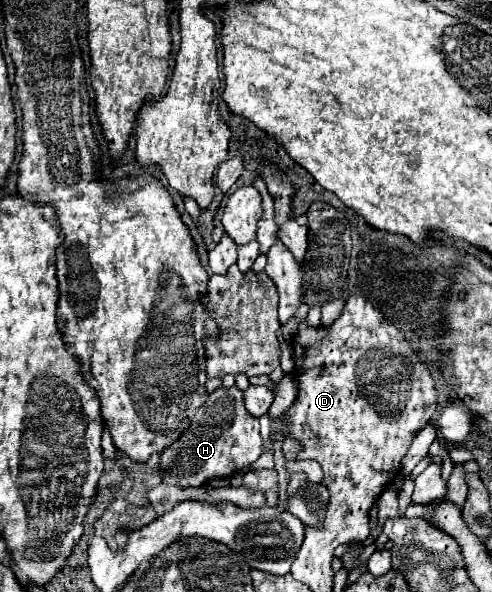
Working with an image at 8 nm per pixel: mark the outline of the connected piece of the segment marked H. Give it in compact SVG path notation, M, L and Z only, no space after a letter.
M218 388L194 412L190 428L160 454L160 468L170 476L192 476L192 486L204 486L210 478L230 478L244 466L250 468L262 452L258 418L252 416L242 398L242 390Z

